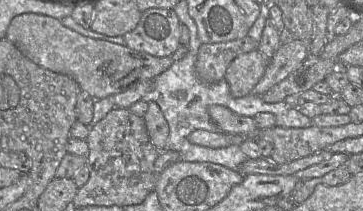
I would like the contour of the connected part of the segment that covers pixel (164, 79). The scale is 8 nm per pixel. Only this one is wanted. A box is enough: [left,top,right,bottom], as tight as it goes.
[141,27,313,170]

